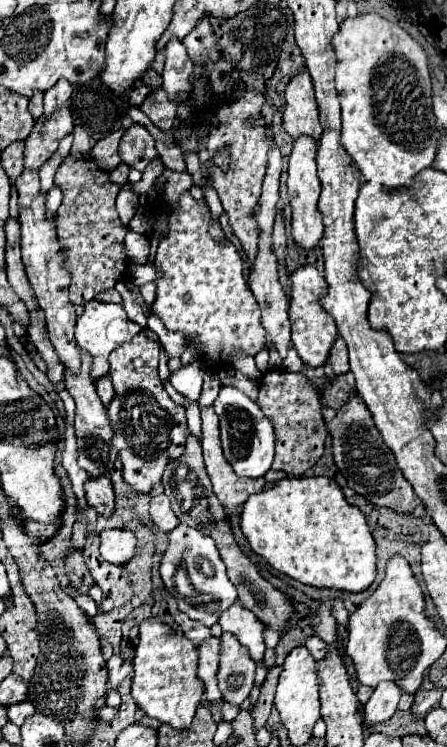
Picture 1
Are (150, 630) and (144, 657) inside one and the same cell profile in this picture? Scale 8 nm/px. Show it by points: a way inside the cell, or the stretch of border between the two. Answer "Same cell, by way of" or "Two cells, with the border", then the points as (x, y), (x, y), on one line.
Same cell, by way of (143, 653)

